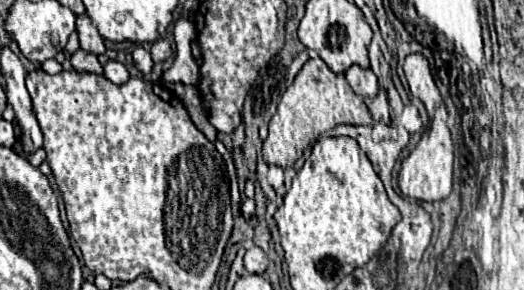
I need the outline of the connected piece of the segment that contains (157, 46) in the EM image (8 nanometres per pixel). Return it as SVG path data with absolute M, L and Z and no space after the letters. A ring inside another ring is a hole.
M158 39L156 43L152 43L150 53L152 53L154 63L162 63L172 55L172 49L170 49L170 43L166 39Z

